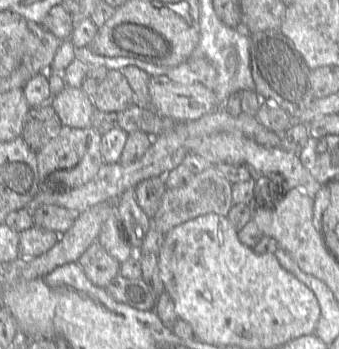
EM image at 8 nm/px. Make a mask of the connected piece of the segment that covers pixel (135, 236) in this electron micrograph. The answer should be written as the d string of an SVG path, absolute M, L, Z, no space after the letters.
M132 188L124 191L115 203L116 212L121 219L129 243L135 250L139 250L151 226L152 219L138 205L135 190Z

